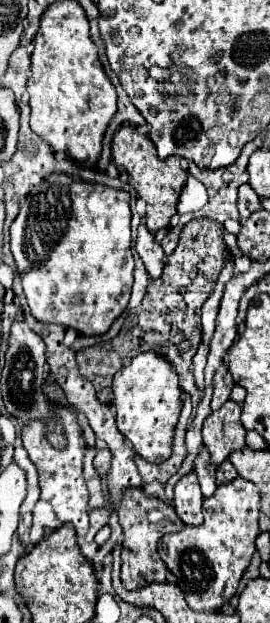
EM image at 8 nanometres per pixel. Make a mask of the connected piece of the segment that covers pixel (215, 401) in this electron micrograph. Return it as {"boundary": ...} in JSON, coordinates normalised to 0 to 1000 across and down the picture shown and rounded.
{"boundary":[[[819,584],[789,604],[789,639],[781,639],[781,655],[804,658],[819,655],[841,642],[848,642],[848,632],[856,632],[856,623],[863,623],[863,607],[841,594],[833,584]]]}

